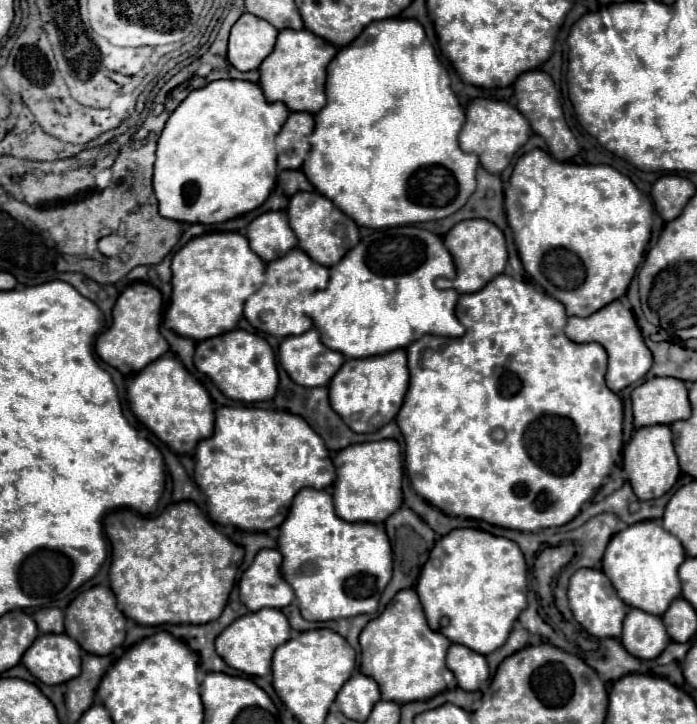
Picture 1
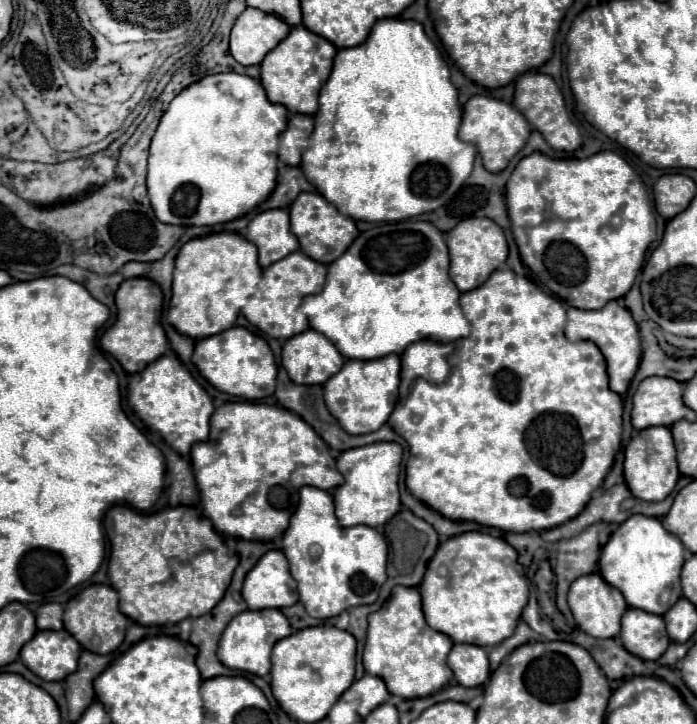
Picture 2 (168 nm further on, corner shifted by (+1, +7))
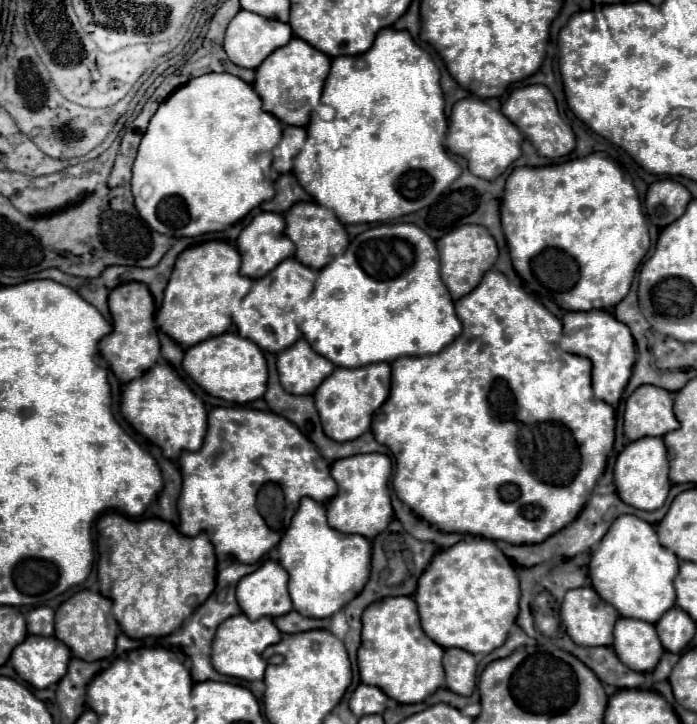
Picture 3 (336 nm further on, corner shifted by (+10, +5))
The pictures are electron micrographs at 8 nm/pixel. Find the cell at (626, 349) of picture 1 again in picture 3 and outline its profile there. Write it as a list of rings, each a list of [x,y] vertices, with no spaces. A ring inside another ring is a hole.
[[[608,310],[568,312],[562,318],[562,326],[564,326],[564,330],[562,330],[562,338],[560,338],[560,348],[592,360],[592,364],[594,364],[594,378],[592,378],[594,396],[616,406],[624,392],[624,386],[628,384],[628,378],[632,374],[632,364],[636,360],[634,338],[630,334],[630,328]]]

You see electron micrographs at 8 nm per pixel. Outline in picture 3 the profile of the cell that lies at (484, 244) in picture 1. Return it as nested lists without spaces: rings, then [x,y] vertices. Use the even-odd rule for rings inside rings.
[[[476,224],[458,226],[456,230],[444,234],[440,240],[436,240],[436,246],[438,246],[438,252],[440,252],[442,282],[452,292],[454,300],[472,292],[476,288],[476,284],[480,282],[480,278],[484,276],[484,272],[488,272],[498,258],[496,240],[492,238],[492,234],[484,226],[476,226]]]

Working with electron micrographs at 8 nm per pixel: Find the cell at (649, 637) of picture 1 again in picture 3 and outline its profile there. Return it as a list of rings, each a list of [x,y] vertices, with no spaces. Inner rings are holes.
[[[618,618],[612,646],[620,662],[640,672],[654,670],[664,652],[654,624],[636,618]]]

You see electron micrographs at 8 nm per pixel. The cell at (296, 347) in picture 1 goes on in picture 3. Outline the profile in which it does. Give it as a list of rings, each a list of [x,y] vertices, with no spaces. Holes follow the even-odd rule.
[[[300,338],[288,350],[282,350],[276,360],[280,384],[290,394],[312,394],[320,382],[332,374],[334,364],[316,354],[312,346]]]

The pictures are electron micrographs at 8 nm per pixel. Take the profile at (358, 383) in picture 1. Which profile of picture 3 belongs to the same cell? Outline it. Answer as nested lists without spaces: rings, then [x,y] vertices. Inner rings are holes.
[[[387,362],[368,364],[362,368],[336,368],[314,392],[316,410],[322,420],[324,434],[328,434],[336,442],[348,442],[368,432],[374,412],[390,396],[390,380],[391,363]]]

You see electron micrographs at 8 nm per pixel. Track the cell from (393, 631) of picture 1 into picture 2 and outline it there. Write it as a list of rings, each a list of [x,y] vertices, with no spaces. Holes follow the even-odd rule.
[[[393,588],[387,604],[369,614],[367,642],[363,650],[363,666],[371,676],[381,676],[393,696],[421,698],[431,696],[451,682],[453,672],[445,664],[453,642],[449,636],[435,632],[425,622],[421,610],[421,594],[417,588]]]

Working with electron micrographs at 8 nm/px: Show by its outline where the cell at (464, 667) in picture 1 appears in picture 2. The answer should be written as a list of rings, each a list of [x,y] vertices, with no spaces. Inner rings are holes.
[[[453,644],[447,664],[455,674],[455,680],[465,688],[481,686],[489,678],[489,660],[481,646]]]

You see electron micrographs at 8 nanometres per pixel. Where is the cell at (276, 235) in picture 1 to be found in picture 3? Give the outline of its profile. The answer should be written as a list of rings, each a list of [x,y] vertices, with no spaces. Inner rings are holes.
[[[262,212],[240,232],[238,250],[242,254],[240,272],[250,278],[262,278],[284,258],[294,256],[290,238],[284,238],[284,216]]]

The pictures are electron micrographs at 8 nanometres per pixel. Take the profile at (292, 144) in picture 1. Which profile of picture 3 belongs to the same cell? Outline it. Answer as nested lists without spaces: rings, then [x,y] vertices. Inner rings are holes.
[[[286,126],[280,144],[274,148],[274,162],[272,168],[280,174],[292,170],[292,158],[302,150],[306,142],[306,130],[302,126]]]

